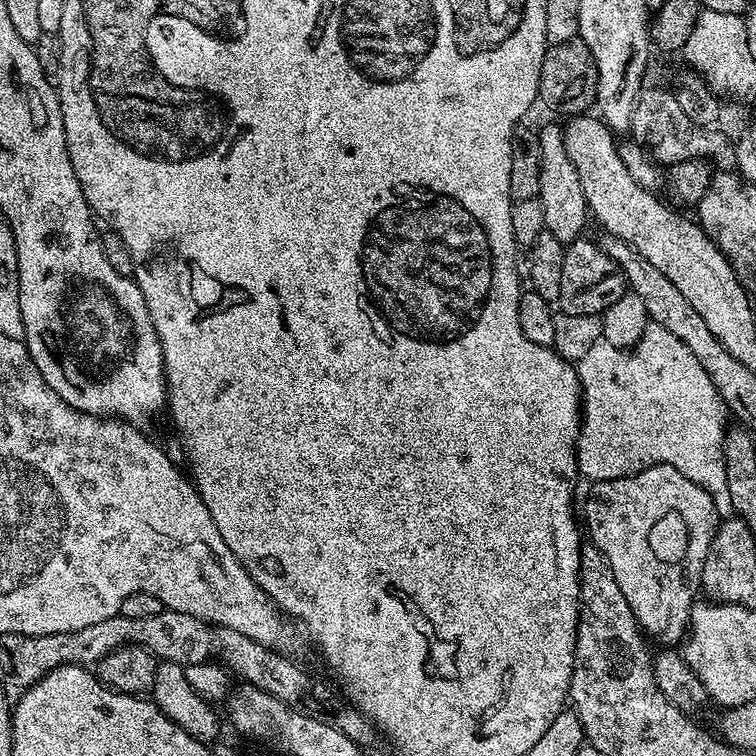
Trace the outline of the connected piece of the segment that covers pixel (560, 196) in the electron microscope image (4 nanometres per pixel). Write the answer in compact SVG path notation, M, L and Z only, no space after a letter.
M548 124L539 129L540 137L540 194L542 218L547 232L554 234L558 242L565 246L573 240L585 235L584 227L590 224L590 213L586 194L582 194L582 182L578 182L578 170L574 170L574 162L570 162L570 154L566 154L564 134L561 125Z

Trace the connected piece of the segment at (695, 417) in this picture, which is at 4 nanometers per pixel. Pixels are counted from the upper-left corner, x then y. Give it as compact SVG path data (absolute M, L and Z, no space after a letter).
M649 322L642 338L631 350L610 346L610 342L601 338L594 342L590 350L586 351L580 360L575 361L574 367L580 379L582 397L580 437L576 443L576 466L581 477L584 475L588 482L613 480L614 478L633 476L655 464L674 466L674 470L678 470L678 474L686 474L686 478L690 478L690 482L702 486L702 490L706 490L712 495L712 501L716 504L717 513L721 517L728 518L733 515L730 491L726 480L726 462L723 458L724 437L726 425L729 423L727 420L730 420L730 413L724 407L724 399L718 394L714 382L710 382L710 374L706 374L706 370L702 370L702 362L698 362L698 358L694 358L694 354L690 354L690 349L684 343L678 342L678 338L674 338L674 334L670 334L670 330L666 330L666 326L658 326Z

